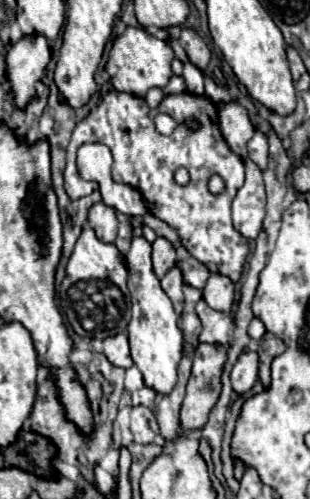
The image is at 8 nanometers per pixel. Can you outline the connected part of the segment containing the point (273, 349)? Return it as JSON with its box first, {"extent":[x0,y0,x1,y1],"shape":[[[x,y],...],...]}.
{"extent":[256,332,286,388],"shape":[[[266,332],[264,338],[258,342],[256,350],[260,354],[260,382],[264,384],[264,388],[268,388],[270,386],[270,362],[274,360],[274,356],[282,354],[286,350],[286,346],[280,338]]]}

